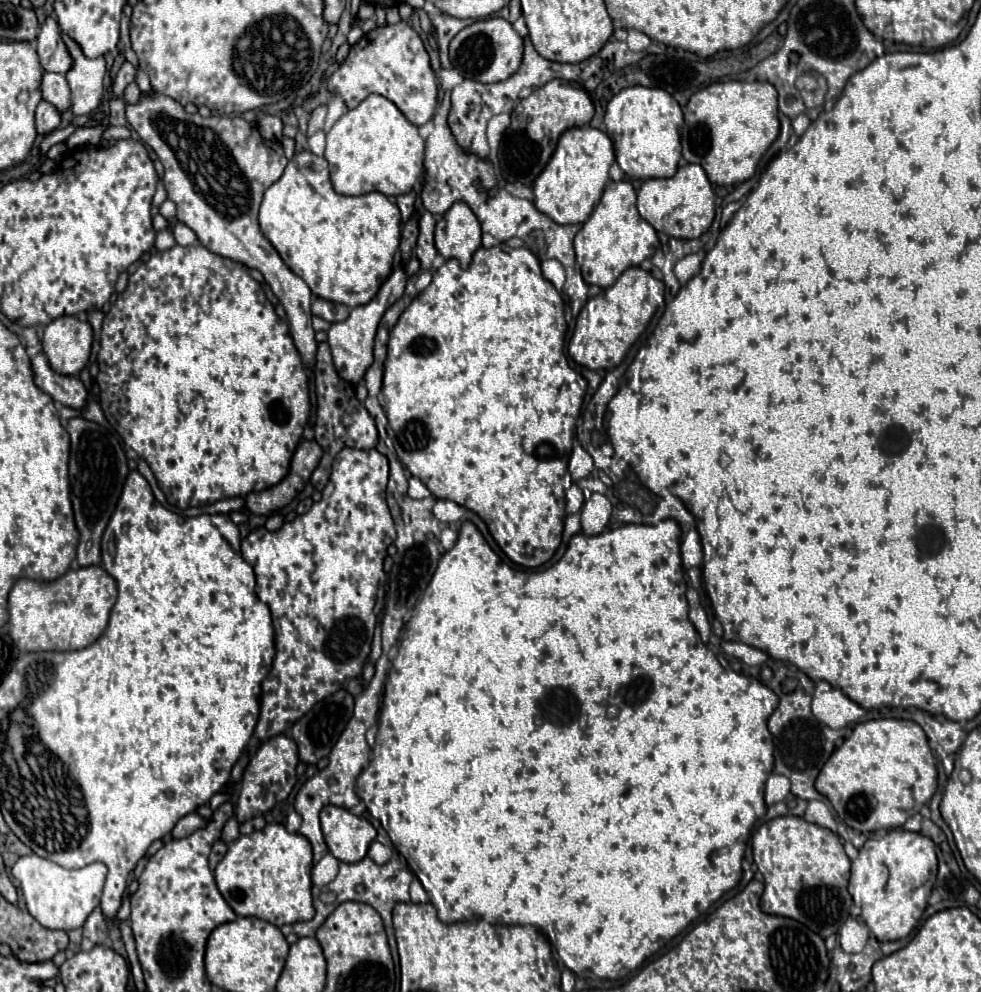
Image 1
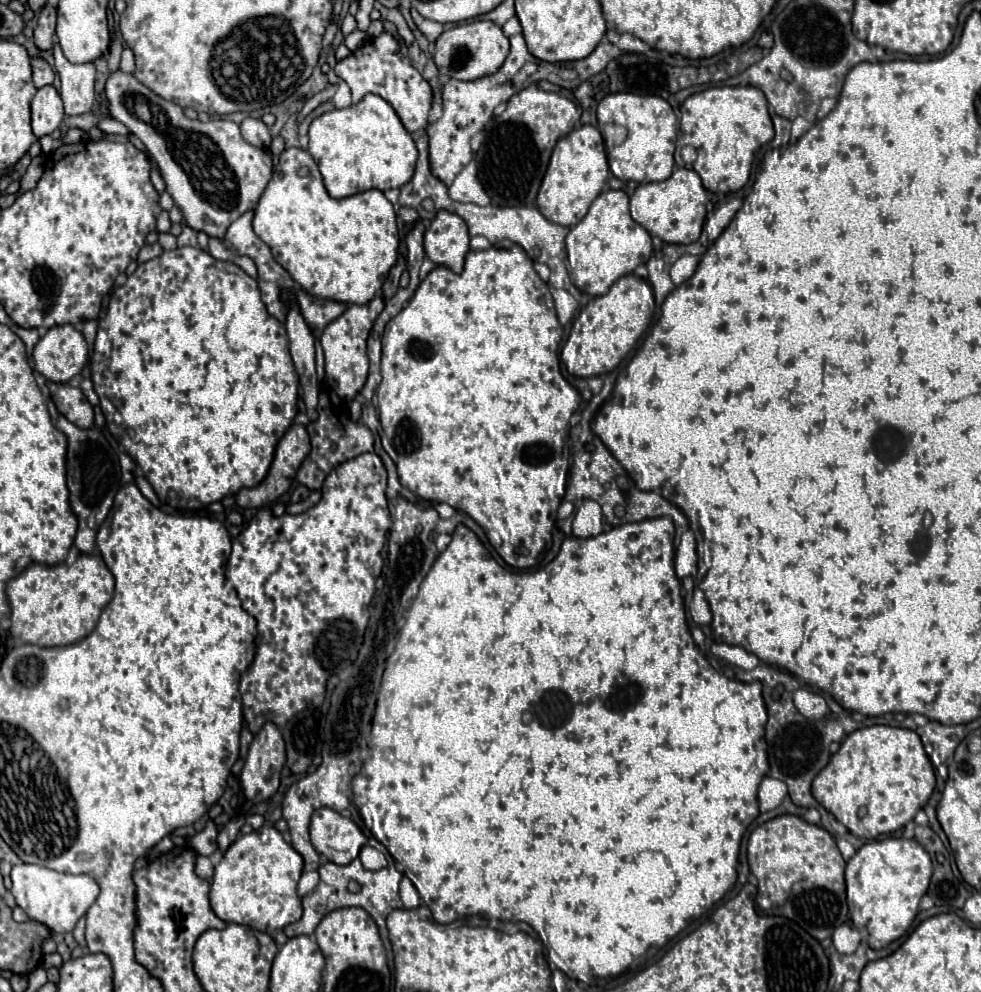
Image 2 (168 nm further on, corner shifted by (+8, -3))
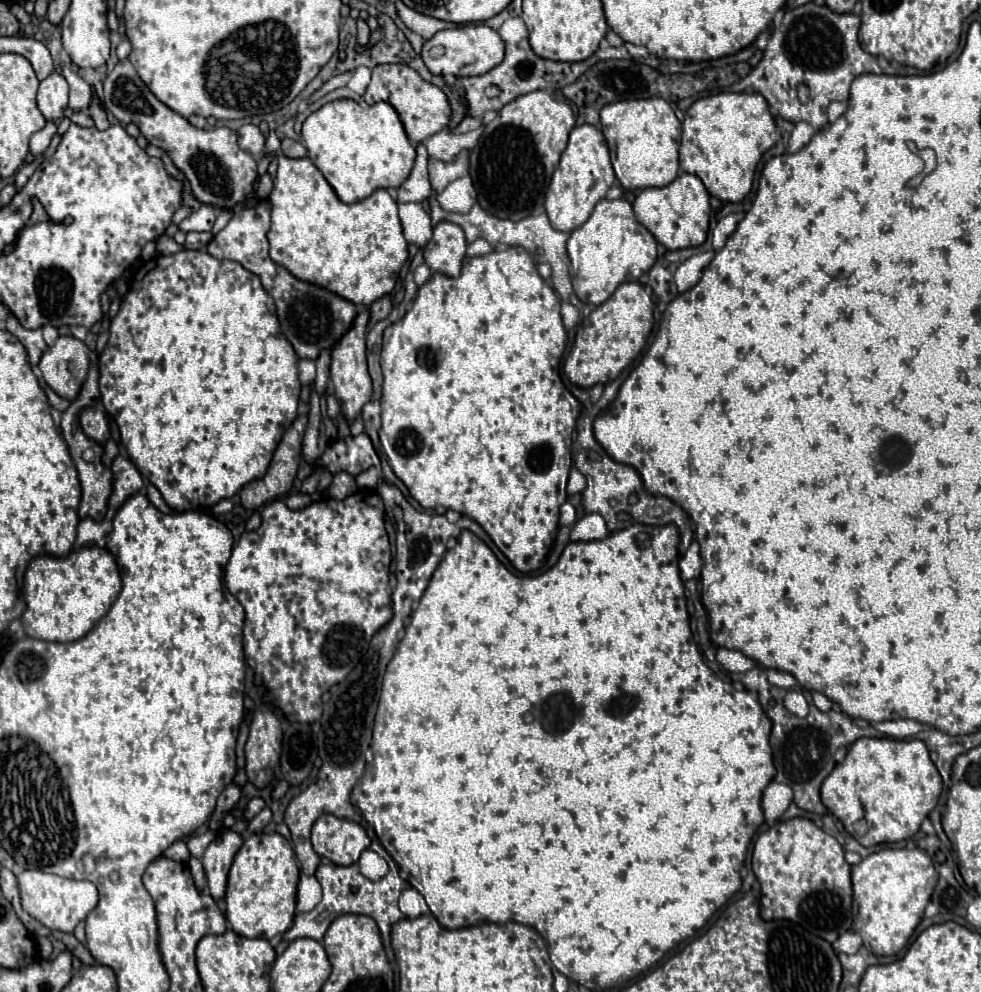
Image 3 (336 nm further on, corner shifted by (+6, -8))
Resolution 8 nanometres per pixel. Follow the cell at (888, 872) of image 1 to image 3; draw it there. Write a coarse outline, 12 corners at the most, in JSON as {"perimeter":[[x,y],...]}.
{"perimeter":[[884,848],[852,866],[864,946],[898,954],[938,872],[920,848]]}

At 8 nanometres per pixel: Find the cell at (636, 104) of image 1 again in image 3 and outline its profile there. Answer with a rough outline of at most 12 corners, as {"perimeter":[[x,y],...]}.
{"perimeter":[[664,98],[600,110],[626,190],[678,176],[682,126]]}

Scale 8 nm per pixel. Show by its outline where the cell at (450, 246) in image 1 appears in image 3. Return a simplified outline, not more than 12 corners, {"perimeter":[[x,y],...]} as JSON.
{"perimeter":[[440,222],[424,248],[432,272],[458,276],[466,256],[460,226]]}

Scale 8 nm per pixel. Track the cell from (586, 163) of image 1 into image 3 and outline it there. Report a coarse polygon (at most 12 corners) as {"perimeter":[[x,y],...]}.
{"perimeter":[[572,128],[546,192],[550,224],[572,232],[616,176],[604,134]]}

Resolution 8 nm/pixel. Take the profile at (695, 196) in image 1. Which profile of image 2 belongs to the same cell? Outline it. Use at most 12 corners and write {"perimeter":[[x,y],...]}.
{"perimeter":[[678,167],[638,185],[632,219],[666,243],[702,233],[707,190]]}

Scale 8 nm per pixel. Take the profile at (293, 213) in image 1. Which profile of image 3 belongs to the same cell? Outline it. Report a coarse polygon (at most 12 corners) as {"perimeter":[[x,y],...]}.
{"perimeter":[[278,154],[270,258],[354,304],[408,258],[388,190]]}

